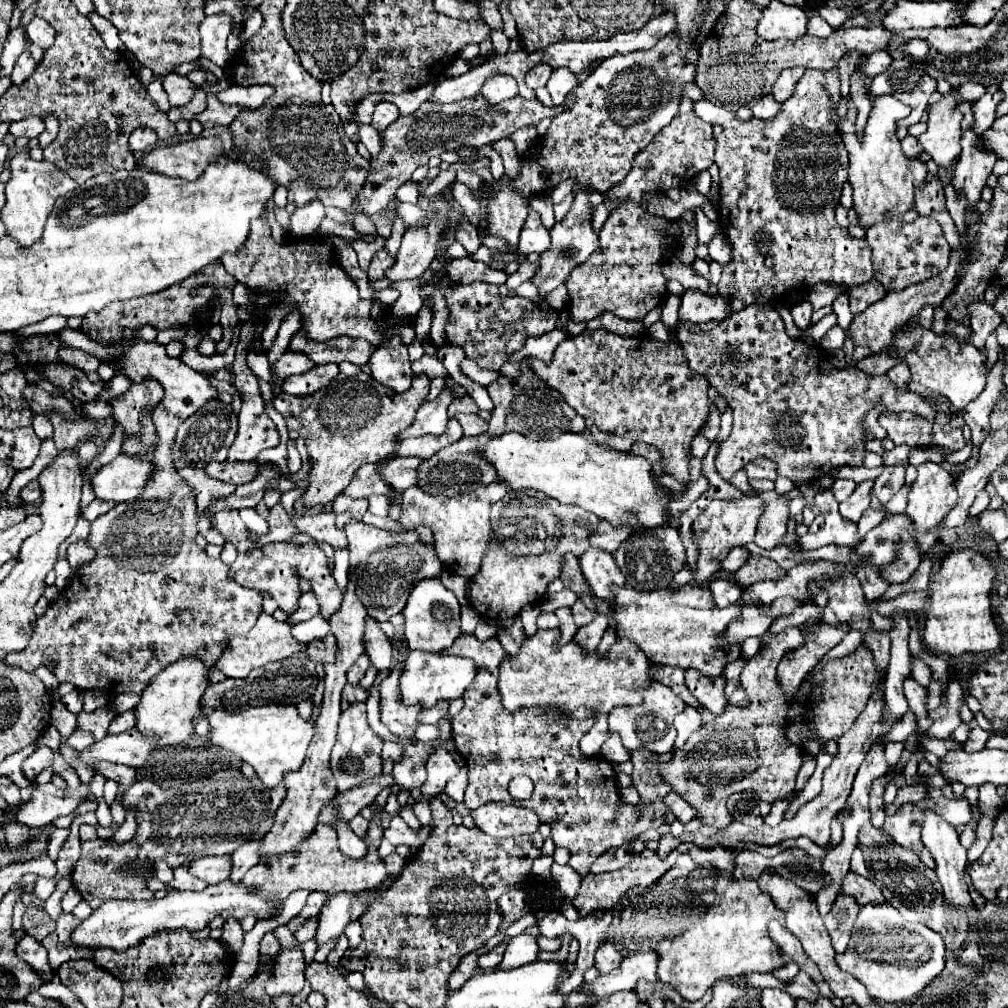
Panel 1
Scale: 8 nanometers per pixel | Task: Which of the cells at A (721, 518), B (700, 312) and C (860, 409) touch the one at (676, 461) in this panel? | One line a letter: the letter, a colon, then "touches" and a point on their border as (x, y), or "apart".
A: apart
B: apart
C: touches (690, 365)

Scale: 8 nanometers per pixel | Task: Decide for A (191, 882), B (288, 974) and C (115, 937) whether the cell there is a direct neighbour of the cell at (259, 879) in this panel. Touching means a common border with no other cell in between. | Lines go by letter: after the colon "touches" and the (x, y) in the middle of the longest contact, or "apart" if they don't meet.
A: apart
B: apart
C: touches (260, 896)

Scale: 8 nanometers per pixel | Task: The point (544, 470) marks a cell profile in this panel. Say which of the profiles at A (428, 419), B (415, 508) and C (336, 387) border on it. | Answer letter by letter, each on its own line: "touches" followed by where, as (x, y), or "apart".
A: apart
B: touches (503, 483)
C: apart

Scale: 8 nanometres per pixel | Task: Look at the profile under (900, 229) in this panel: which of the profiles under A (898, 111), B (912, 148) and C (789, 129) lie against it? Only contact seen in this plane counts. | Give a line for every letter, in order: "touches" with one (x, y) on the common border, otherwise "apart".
A: touches (893, 219)
B: apart
C: touches (870, 256)

